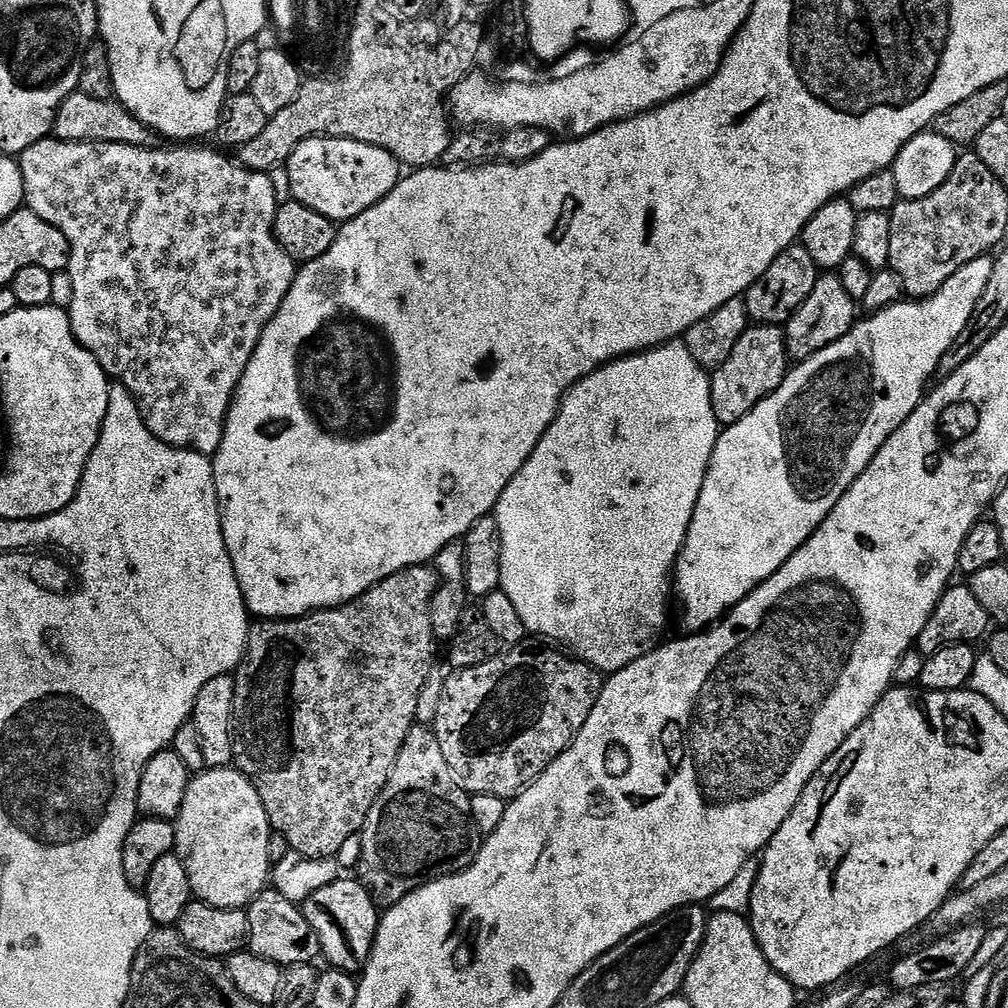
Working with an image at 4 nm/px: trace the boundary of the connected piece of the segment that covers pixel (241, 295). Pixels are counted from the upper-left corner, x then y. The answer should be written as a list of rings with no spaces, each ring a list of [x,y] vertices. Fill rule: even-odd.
[[[49,138],[39,140],[38,143],[30,146],[25,152],[19,153],[18,163],[22,170],[22,182],[24,183],[24,204],[31,212],[38,214],[38,218],[50,222],[50,226],[58,226],[58,230],[62,230],[62,234],[66,234],[66,242],[70,242],[70,262],[68,263],[67,274],[72,283],[72,301],[68,303],[66,311],[68,321],[72,323],[72,333],[76,336],[76,340],[97,360],[106,375],[113,381],[120,383],[131,394],[138,406],[138,410],[142,414],[142,422],[146,422],[146,426],[150,430],[150,434],[154,434],[154,438],[158,438],[163,444],[169,444],[172,448],[188,448],[191,452],[201,452],[202,455],[211,458],[216,455],[218,446],[224,437],[224,423],[228,417],[228,407],[232,405],[238,382],[242,378],[246,366],[250,366],[250,358],[262,338],[262,330],[274,318],[278,306],[282,306],[282,302],[286,298],[286,294],[296,277],[298,264],[297,261],[290,258],[290,254],[286,254],[286,250],[282,250],[282,246],[278,246],[276,241],[274,218],[276,217],[278,203],[269,173],[249,172],[247,168],[241,166],[233,157],[231,160],[230,157],[223,156],[223,154],[228,155],[223,151],[220,151],[220,153],[215,152],[212,148],[196,147],[200,146],[168,146],[168,149],[164,149],[163,146],[135,148],[125,144],[83,144],[82,142],[66,142],[65,140]]]

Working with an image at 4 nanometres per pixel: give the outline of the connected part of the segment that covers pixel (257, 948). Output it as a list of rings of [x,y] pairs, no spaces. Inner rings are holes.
[[[265,890],[246,909],[250,930],[247,951],[281,966],[312,964],[321,955],[318,934],[304,917],[301,905],[282,898],[274,890]]]

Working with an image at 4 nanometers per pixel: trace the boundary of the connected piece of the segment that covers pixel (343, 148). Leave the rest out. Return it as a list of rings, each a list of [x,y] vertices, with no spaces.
[[[315,136],[304,140],[287,162],[291,199],[318,210],[326,218],[347,222],[384,200],[402,179],[402,165],[386,150],[366,142],[343,140],[333,136]]]

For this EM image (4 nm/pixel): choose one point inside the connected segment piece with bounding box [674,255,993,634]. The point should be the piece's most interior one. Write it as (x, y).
(775, 475)

